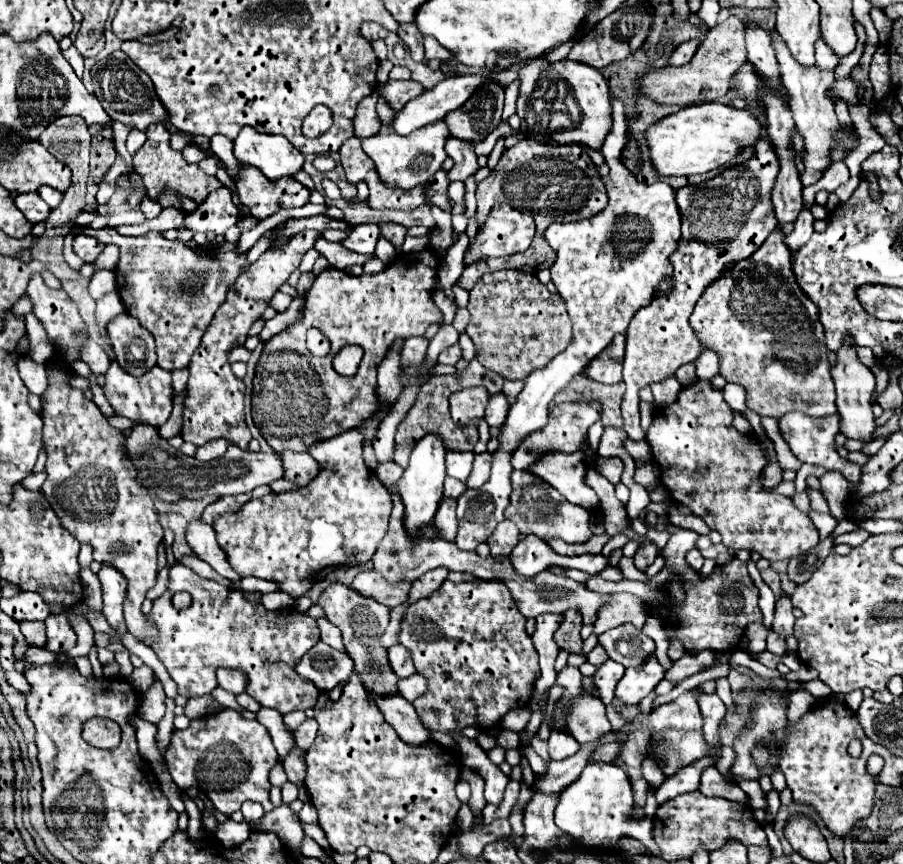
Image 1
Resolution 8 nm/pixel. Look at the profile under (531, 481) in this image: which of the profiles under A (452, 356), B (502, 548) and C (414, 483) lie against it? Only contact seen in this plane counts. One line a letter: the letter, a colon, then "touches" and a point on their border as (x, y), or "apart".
A: apart
B: touches (514, 523)
C: apart

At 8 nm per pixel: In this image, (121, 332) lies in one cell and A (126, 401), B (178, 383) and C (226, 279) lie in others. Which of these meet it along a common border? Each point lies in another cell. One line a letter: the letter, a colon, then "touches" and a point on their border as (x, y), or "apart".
A: touches (132, 373)
B: apart
C: touches (147, 331)

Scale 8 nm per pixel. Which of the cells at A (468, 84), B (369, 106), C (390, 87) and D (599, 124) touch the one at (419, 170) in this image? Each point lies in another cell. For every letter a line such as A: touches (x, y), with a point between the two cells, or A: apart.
A: touches (413, 130)
B: touches (378, 117)
C: touches (387, 102)
D: apart

